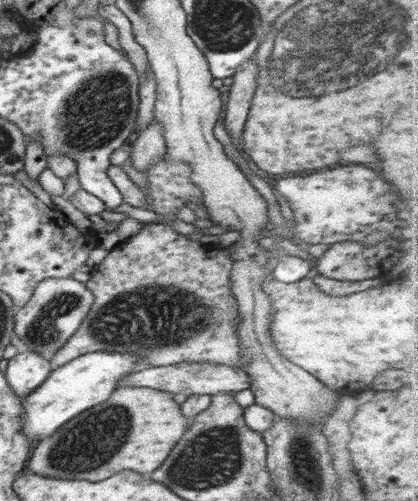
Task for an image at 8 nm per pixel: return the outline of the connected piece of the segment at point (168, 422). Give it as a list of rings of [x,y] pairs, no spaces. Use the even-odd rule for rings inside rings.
[[[119,387],[116,390],[117,392],[111,394],[111,404],[105,401],[103,404],[88,408],[84,410],[83,414],[79,414],[79,416],[71,418],[67,424],[63,424],[63,427],[51,436],[37,440],[37,448],[33,450],[33,456],[29,458],[27,468],[33,474],[51,476],[51,478],[69,478],[69,480],[73,480],[73,478],[75,480],[105,480],[105,478],[117,474],[119,470],[135,470],[135,472],[141,472],[141,474],[147,474],[147,476],[156,471],[185,434],[185,430],[191,426],[192,420],[181,415],[180,404],[173,401],[173,395],[169,392],[146,387]],[[117,450],[119,450],[119,456],[115,456],[113,462],[111,462],[109,458]]]

